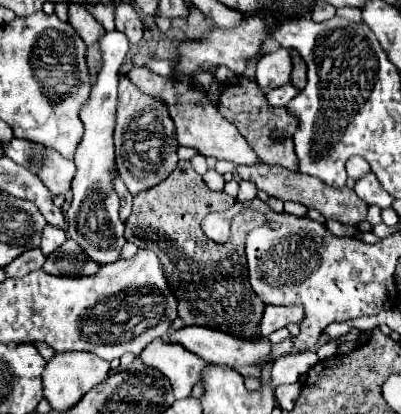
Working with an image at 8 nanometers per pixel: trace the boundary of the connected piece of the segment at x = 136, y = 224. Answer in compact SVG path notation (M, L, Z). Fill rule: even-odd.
M179 161L163 183L133 197L133 211L125 223L125 239L139 249L157 253L185 325L203 325L239 339L259 339L265 303L249 285L243 245L247 233L263 227L267 219L253 209L241 211L231 223L229 241L219 245L201 231L201 219L211 211L215 211L215 193L205 189L201 175L193 171L189 161Z

